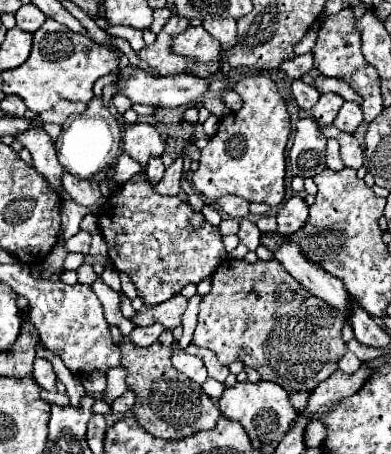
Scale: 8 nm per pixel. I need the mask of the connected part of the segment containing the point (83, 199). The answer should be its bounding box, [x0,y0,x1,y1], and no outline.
[63,173,101,207]

